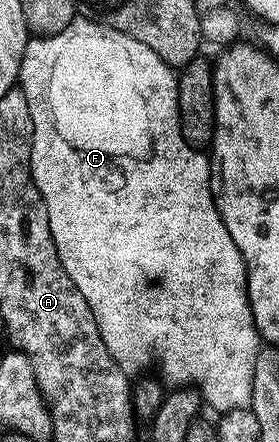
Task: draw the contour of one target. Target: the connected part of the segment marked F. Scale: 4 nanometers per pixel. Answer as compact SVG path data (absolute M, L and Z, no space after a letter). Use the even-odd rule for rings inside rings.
M76 17L71 20L71 23L65 29L61 29L61 33L56 35L45 35L42 37L28 38L25 45L25 53L23 60L19 66L18 82L21 84L21 89L25 93L25 101L29 101L29 117L33 119L33 133L37 136L31 153L31 179L37 185L37 189L41 193L41 197L45 201L45 209L49 213L49 225L53 231L53 241L57 245L57 257L61 257L61 265L65 269L65 273L69 273L69 277L73 281L73 285L77 285L77 289L81 293L81 297L85 297L85 301L89 305L89 309L93 309L93 317L99 326L101 337L105 341L105 345L109 349L109 353L116 361L123 366L124 371L134 373L142 367L147 367L151 363L151 358L155 358L159 362L158 378L164 384L170 385L172 388L178 389L188 385L194 385L204 404L207 403L216 413L224 413L229 410L235 410L238 407L250 408L251 394L253 393L253 373L257 365L257 357L261 350L261 340L259 330L255 327L253 321L253 313L249 305L249 297L247 296L247 266L241 257L241 253L237 249L237 245L233 245L233 237L229 237L229 229L225 229L225 225L221 221L221 217L215 208L215 198L211 192L211 160L206 154L203 155L195 147L210 148L211 132L213 130L213 96L211 94L211 73L212 68L209 63L203 60L203 57L197 57L193 61L189 61L178 72L179 87L175 84L176 72L165 61L161 61L161 57L157 57L157 53L153 53L153 49L149 49L149 45L141 45L141 41L137 41L133 37L129 37L125 33L121 33L117 29L107 27L104 23L94 23L92 19L84 19ZM71 179L75 179L75 232L70 235L67 231L61 231L59 227L63 227L71 219Z

